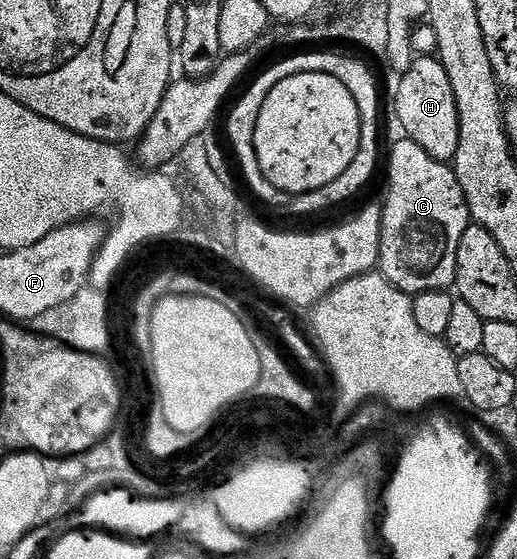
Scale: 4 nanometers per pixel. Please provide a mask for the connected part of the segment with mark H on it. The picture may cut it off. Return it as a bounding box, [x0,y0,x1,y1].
[397,57,459,163]

